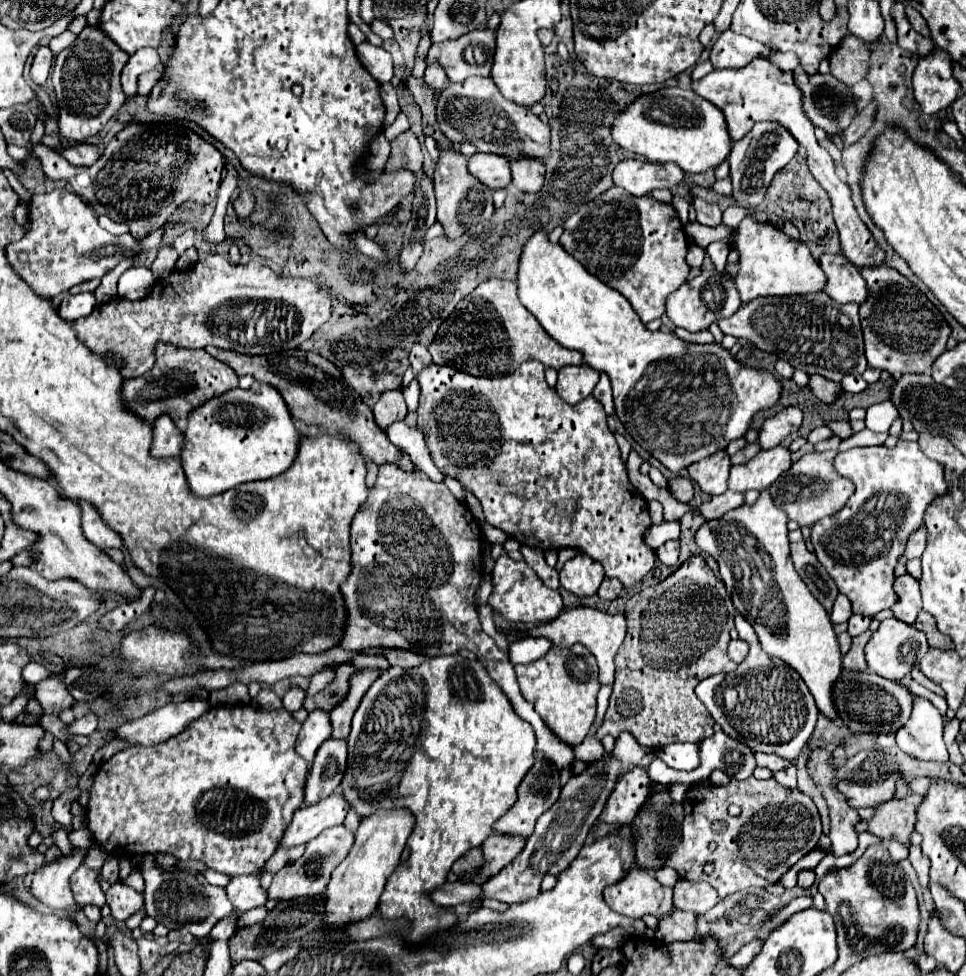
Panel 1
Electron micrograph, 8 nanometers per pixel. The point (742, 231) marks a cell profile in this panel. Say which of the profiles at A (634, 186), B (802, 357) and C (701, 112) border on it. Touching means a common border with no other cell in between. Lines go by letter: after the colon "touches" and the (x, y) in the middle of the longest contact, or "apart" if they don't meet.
A: apart
B: touches (782, 295)
C: apart

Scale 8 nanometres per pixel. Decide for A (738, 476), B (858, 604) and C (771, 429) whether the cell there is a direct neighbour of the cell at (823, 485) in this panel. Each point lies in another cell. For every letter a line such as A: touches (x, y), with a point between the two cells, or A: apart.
A: touches (781, 474)
B: touches (848, 497)
C: apart

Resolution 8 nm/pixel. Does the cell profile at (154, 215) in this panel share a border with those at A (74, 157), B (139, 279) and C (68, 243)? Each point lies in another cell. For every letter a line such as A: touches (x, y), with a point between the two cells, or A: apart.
A: touches (75, 164)
B: apart
C: touches (83, 200)

